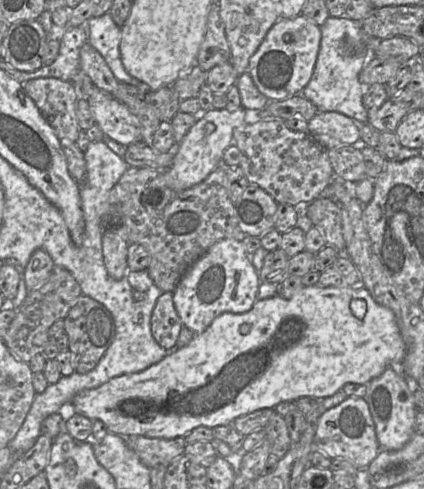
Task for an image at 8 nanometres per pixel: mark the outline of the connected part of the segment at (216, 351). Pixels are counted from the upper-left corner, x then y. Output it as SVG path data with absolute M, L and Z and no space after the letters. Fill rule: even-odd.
M359 284L355 287L303 286L290 299L284 299L279 295L275 295L268 299L257 300L253 307L246 313L235 314L226 312L219 315L203 333L195 335L185 347L176 351L169 351L160 362L141 372L124 374L112 378L95 389L85 390L79 393L72 399L71 405L75 413L83 415L92 421L102 421L109 432L122 437L184 438L189 432L199 426L213 429L217 426L233 424L234 420L240 416L260 409L275 409L281 402L295 402L302 397L327 398L342 390L348 383L368 385L373 379L380 376L386 368L401 364L405 355L406 345L394 313L389 308L378 304L363 285Z

